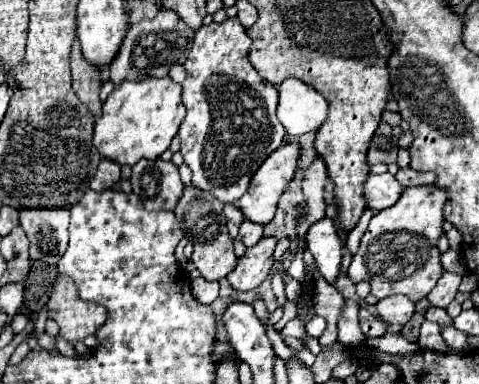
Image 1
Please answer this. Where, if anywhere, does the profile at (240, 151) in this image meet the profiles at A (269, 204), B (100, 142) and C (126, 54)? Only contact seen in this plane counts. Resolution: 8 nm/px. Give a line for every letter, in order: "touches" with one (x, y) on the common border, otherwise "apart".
A: touches (257, 170)
B: touches (184, 106)
C: touches (190, 49)

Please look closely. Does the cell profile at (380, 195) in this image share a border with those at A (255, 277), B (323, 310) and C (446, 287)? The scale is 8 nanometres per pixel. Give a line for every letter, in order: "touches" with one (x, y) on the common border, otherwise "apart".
A: apart
B: apart
C: apart

